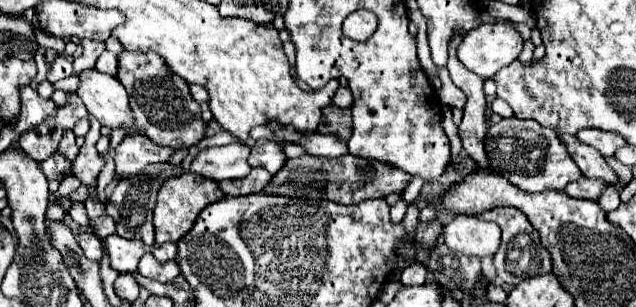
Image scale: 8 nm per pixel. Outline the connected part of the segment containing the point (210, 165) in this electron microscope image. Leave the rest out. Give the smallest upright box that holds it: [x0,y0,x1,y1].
[189,141,251,181]

